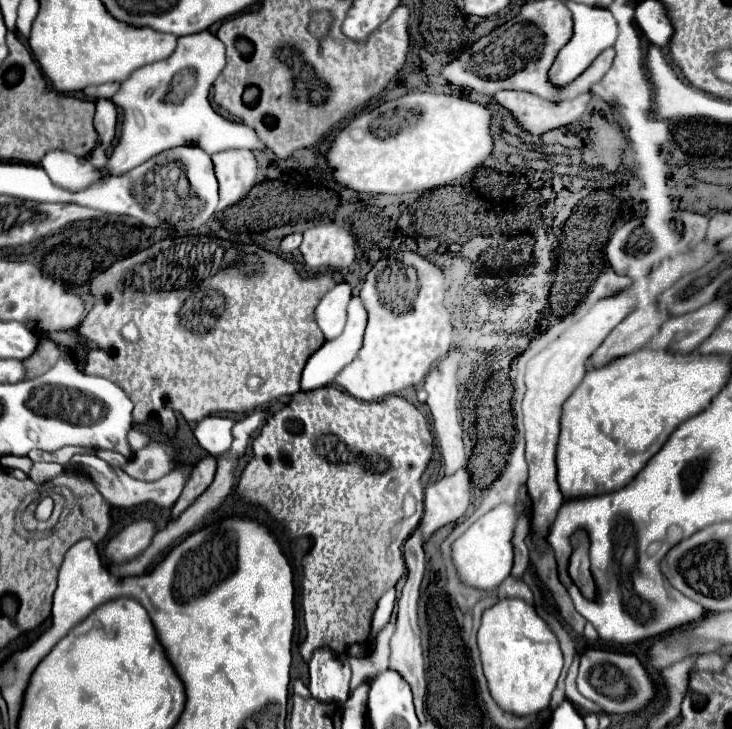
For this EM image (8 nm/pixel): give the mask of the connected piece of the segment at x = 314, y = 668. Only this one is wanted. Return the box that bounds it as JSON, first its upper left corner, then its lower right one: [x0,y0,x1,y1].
[310,650,350,702]

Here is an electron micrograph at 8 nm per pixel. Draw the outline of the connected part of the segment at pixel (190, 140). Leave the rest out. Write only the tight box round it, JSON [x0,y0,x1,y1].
[98,32,264,176]

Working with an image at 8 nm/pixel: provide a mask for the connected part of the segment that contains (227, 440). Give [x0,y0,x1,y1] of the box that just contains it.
[193,416,236,456]

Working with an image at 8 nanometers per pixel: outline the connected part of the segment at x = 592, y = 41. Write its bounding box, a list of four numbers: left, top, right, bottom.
[548,2,618,90]

